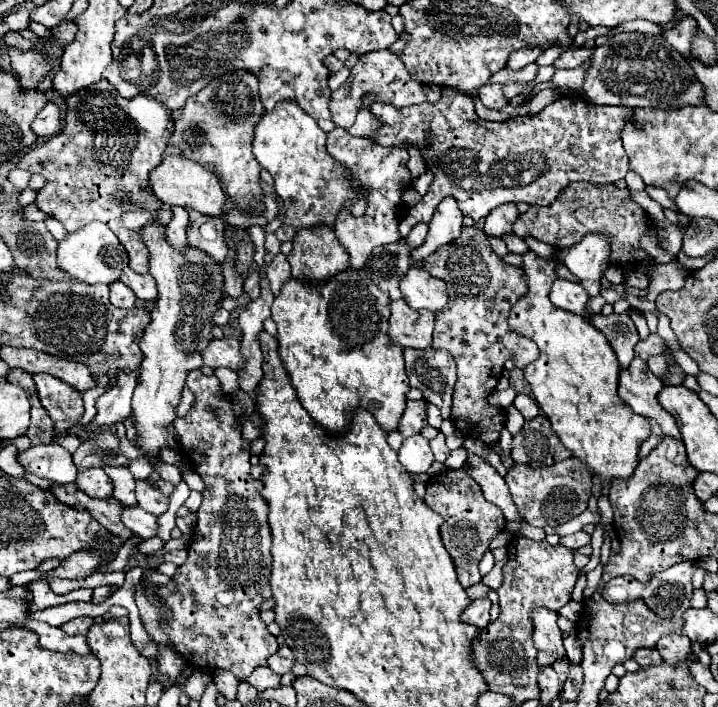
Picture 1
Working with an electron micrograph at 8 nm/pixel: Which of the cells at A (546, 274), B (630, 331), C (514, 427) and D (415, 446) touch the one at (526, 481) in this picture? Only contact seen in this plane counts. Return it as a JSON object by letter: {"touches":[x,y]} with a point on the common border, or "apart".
{"A":{"touches":[584,463]},"B":"apart","C":"apart","D":"apart"}

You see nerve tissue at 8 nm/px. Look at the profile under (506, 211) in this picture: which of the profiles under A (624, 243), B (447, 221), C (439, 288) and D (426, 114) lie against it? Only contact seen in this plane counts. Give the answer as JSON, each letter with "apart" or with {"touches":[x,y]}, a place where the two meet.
{"A":{"touches":[514,223]},"B":"apart","C":"apart","D":{"touches":[500,205]}}

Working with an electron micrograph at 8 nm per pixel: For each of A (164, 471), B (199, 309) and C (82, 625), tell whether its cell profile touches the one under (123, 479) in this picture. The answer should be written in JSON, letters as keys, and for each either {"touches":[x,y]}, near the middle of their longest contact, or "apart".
{"A":"apart","B":{"touches":[131,473]},"C":"apart"}

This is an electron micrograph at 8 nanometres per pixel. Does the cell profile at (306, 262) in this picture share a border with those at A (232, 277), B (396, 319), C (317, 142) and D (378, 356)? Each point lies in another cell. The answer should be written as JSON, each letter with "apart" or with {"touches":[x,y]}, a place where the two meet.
{"A":"apart","B":"apart","C":{"touches":[311,227]},"D":{"touches":[319,281]}}

